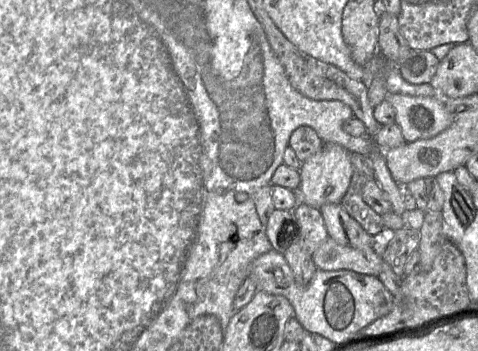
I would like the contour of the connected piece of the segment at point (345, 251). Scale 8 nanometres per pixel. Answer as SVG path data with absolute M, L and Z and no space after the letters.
M328 237L311 255L321 271L347 269L356 273L377 276L380 274L383 257L375 249L355 249L338 244Z

